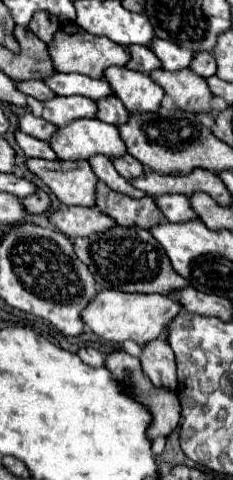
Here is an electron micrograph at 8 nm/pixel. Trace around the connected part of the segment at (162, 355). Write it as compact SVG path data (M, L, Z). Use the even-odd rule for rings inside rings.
M151 340L141 350L141 366L143 372L151 378L155 386L163 388L177 388L177 370L175 370L175 356L171 346L163 340Z

